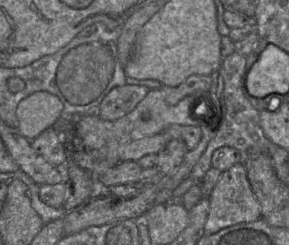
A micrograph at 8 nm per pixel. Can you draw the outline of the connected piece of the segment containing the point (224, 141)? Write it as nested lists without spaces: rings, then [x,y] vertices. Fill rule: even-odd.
[[[234,51],[222,59],[221,76],[217,87],[217,95],[221,103],[220,127],[209,141],[204,153],[194,166],[191,175],[196,182],[201,182],[207,171],[212,167],[212,156],[221,147],[233,147],[244,157],[247,155],[268,154],[271,142],[267,139],[260,125],[259,111],[250,103],[245,91],[246,56]]]

